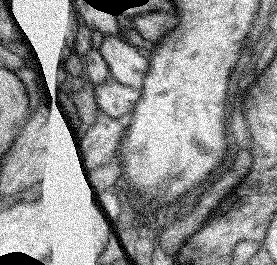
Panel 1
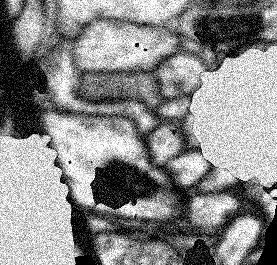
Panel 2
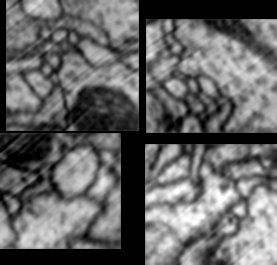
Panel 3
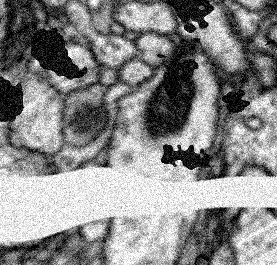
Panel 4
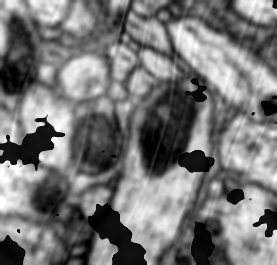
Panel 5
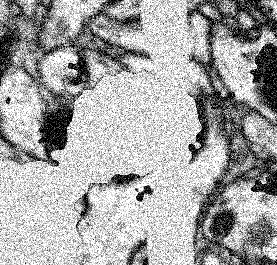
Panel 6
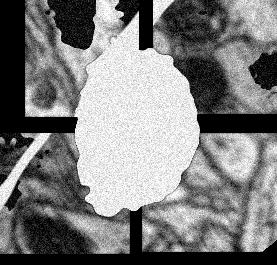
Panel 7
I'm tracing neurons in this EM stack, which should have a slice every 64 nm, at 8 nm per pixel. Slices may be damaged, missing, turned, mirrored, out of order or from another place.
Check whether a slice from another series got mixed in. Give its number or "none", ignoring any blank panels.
3

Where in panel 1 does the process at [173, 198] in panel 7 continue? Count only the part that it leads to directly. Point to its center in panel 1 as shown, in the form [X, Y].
[126, 65]

